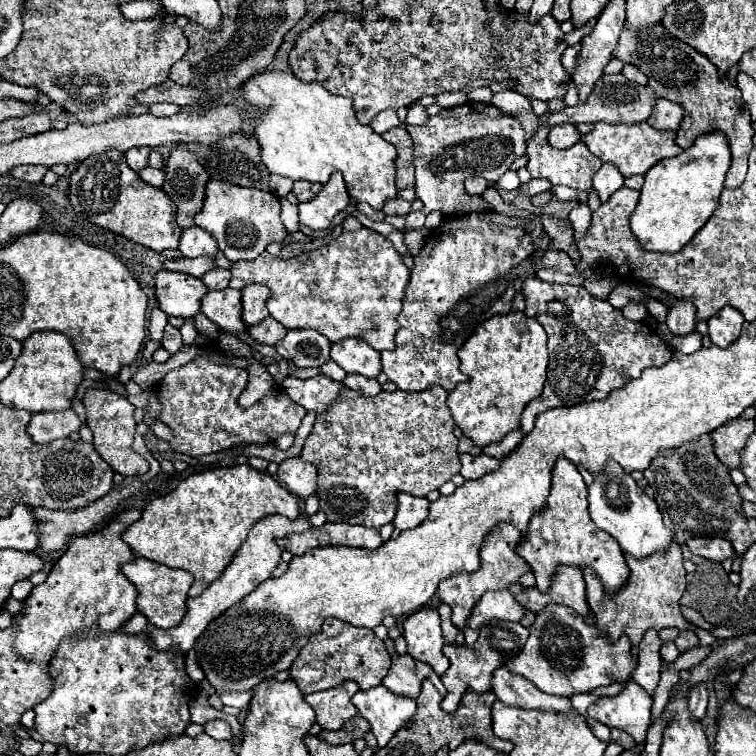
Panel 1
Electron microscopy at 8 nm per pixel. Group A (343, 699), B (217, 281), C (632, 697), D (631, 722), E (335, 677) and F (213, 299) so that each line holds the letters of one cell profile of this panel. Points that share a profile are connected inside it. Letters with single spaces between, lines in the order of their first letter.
A
B
C D
E
F

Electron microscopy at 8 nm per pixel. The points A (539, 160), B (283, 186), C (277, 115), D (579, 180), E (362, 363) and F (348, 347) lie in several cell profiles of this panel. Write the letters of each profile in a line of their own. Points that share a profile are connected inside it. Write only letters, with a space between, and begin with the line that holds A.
A D
B
C
E F

